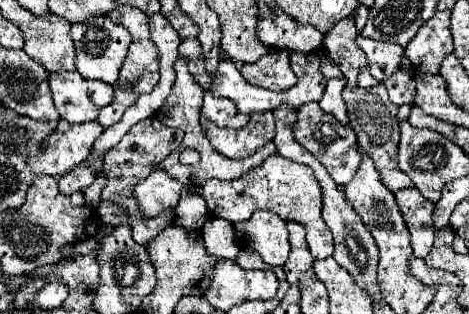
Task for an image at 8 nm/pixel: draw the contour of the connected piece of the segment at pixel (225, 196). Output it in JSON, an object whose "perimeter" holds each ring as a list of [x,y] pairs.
{"perimeter":[[[279,154],[269,156],[259,168],[247,172],[243,178],[237,180],[207,180],[201,188],[201,196],[207,202],[207,208],[213,216],[225,218],[231,224],[249,220],[255,210],[271,210],[277,212],[285,222],[295,220],[301,222],[307,230],[307,244],[313,258],[323,260],[329,258],[333,252],[331,232],[327,232],[327,224],[321,218],[321,186],[317,184],[313,170],[305,164],[297,164],[289,158]]]}

